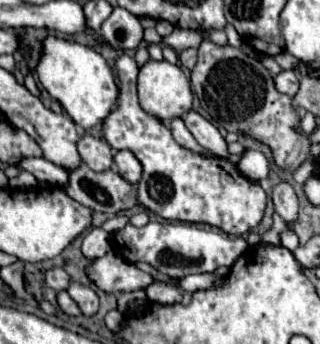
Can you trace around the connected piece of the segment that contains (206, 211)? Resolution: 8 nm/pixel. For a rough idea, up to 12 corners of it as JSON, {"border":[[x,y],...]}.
{"border":[[116,59],[102,137],[144,167],[138,201],[230,235],[258,227],[266,193],[218,157],[180,147],[140,109],[138,65]]}

